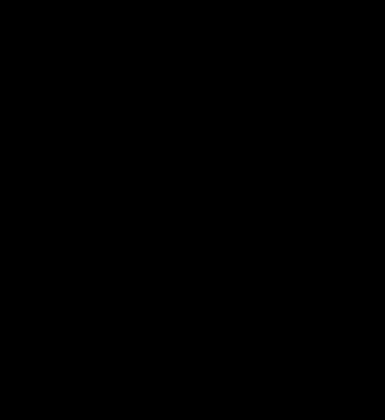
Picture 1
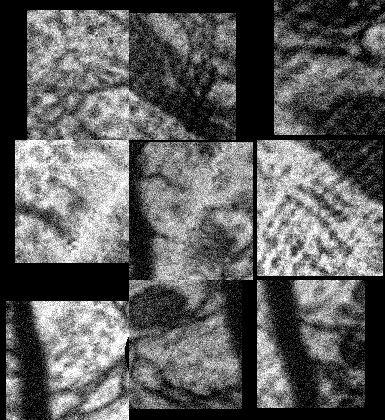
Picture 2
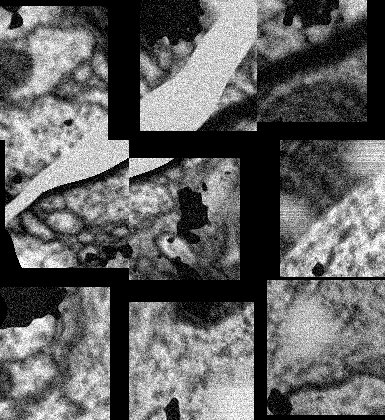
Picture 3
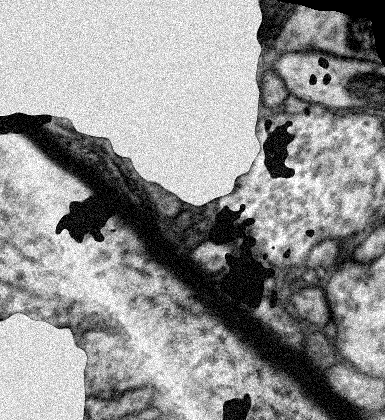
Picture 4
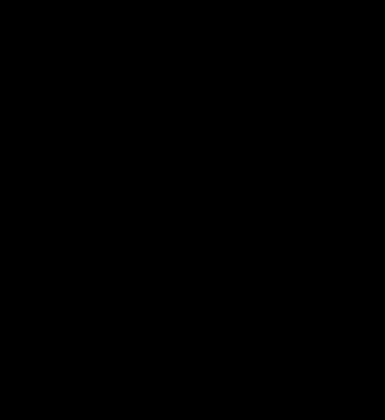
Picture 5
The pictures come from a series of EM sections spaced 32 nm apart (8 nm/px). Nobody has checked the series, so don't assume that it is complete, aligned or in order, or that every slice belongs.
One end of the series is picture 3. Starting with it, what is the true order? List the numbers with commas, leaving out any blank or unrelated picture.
3, 2, 4

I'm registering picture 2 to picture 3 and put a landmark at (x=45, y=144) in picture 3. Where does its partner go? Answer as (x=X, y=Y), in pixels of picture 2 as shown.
(x=64, y=326)

